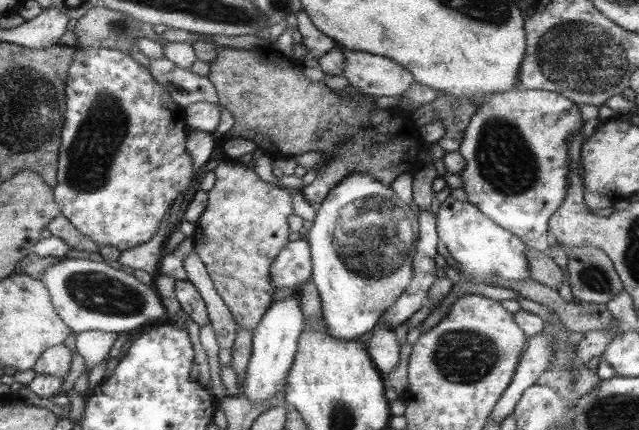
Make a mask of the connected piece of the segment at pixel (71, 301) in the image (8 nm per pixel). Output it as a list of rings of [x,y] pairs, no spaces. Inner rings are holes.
[[[65,258],[47,269],[42,281],[52,294],[56,311],[76,334],[91,330],[127,333],[147,320],[167,320],[171,315],[165,312],[159,296],[149,285],[142,284],[132,274],[109,267],[104,261]]]

